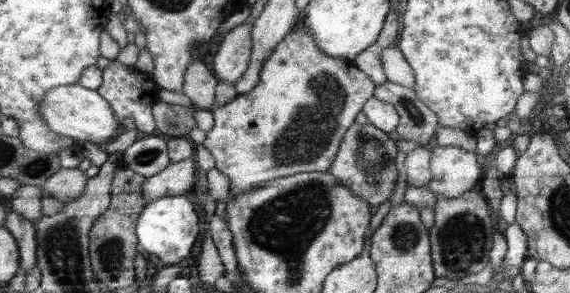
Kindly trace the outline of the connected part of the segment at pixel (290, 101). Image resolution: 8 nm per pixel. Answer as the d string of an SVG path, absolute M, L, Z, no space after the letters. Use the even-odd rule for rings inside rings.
M298 21L294 26L294 29L281 40L275 49L263 60L263 65L261 66L261 72L259 72L259 81L256 83L256 87L246 95L237 95L233 101L229 101L223 107L215 108L212 111L214 117L214 124L211 131L208 131L205 135L205 141L201 144L202 147L208 149L213 157L215 158L215 167L229 177L230 179L230 190L229 199L235 198L249 190L261 188L261 186L266 185L267 182L271 180L287 177L290 175L295 175L303 172L327 172L331 167L333 160L335 159L336 153L338 152L342 137L345 132L353 123L355 123L355 118L357 113L363 109L364 104L371 98L374 97L374 90L376 86L373 81L363 73L357 66L352 62L345 61L345 59L333 59L325 53L321 53L315 45L315 41L308 35L308 32L304 29L302 24Z

